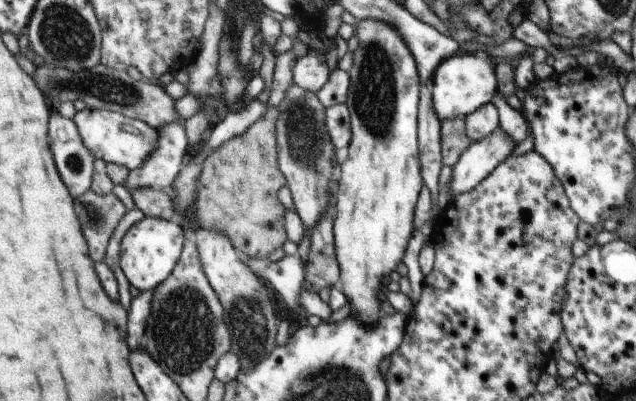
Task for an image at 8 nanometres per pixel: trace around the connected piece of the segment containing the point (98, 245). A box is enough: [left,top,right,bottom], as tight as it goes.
[76,189,127,262]

